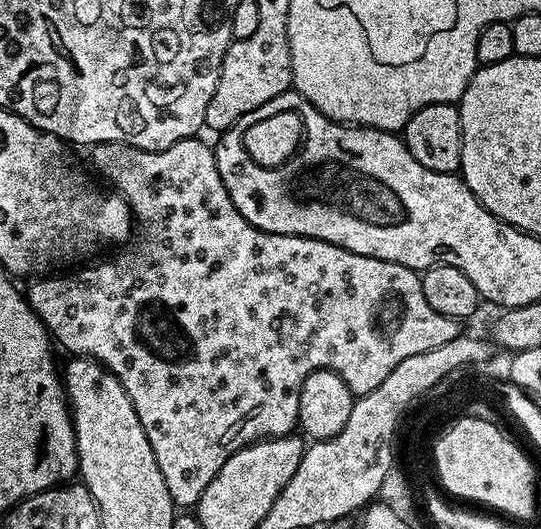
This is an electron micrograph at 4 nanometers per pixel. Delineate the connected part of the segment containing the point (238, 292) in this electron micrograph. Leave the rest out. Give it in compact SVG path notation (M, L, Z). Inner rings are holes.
M200 137L183 139L164 151L143 151L125 143L98 143L91 151L93 165L116 186L113 188L130 205L134 216L134 234L127 245L117 250L120 252L113 259L97 267L84 265L55 277L37 278L33 282L36 284L27 288L26 298L37 317L48 328L49 336L58 343L60 339L61 345L72 351L68 353L96 359L107 371L118 377L134 405L134 413L138 413L138 421L142 421L142 429L146 429L146 441L150 441L150 449L154 449L154 457L158 457L158 469L162 469L166 489L170 489L170 497L177 508L195 508L200 501L200 494L206 485L210 485L210 481L214 481L218 469L222 469L228 458L243 447L259 443L262 439L290 435L297 430L300 386L310 373L338 373L338 377L342 377L342 381L346 381L352 390L353 396L359 397L378 389L378 385L382 385L382 381L386 381L390 372L401 361L406 361L406 357L414 357L414 353L426 353L426 349L438 349L438 345L446 345L446 341L454 341L462 333L461 320L451 319L430 309L430 301L426 301L426 293L422 293L421 276L412 268L350 253L326 241L297 235L279 235L260 231L250 225L250 221L238 213L234 201L228 196L226 185L218 173L215 150L211 146L207 147ZM352 291L380 291L380 299L372 299L372 307L368 307L368 299L364 299L364 303L356 303L356 311L352 311Z

